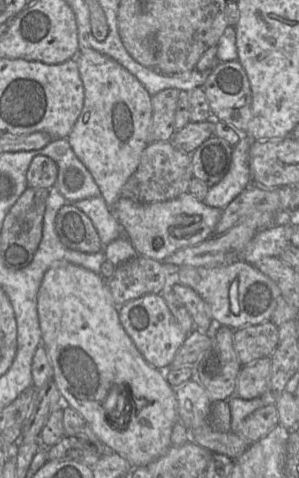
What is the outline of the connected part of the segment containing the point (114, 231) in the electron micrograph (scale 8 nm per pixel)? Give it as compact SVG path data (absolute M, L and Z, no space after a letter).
M94 197L89 199L83 199L76 202L67 202L73 203L78 209L84 212L92 221L103 247L106 247L112 241L126 236L123 230L122 225L116 218L114 212L110 210L103 197Z

